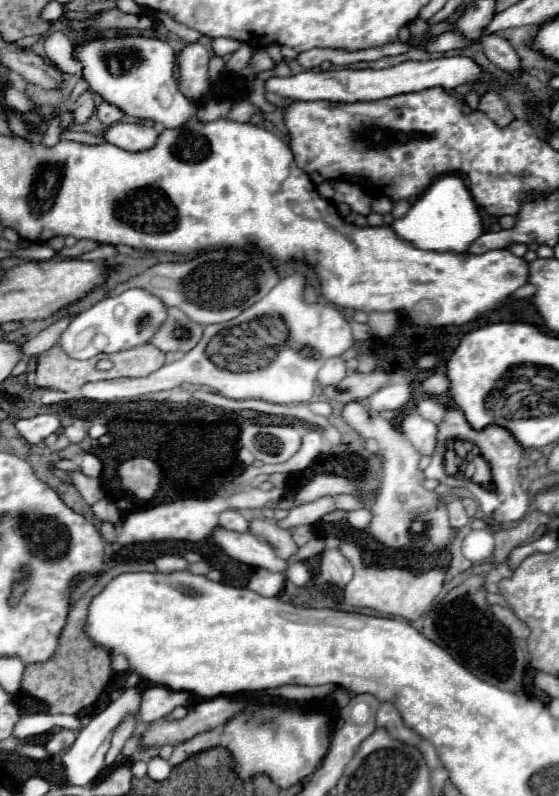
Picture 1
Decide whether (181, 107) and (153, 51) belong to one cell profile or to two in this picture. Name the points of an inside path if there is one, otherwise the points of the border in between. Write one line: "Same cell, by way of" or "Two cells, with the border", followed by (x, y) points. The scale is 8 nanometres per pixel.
Same cell, by way of (171, 112), (152, 108)

